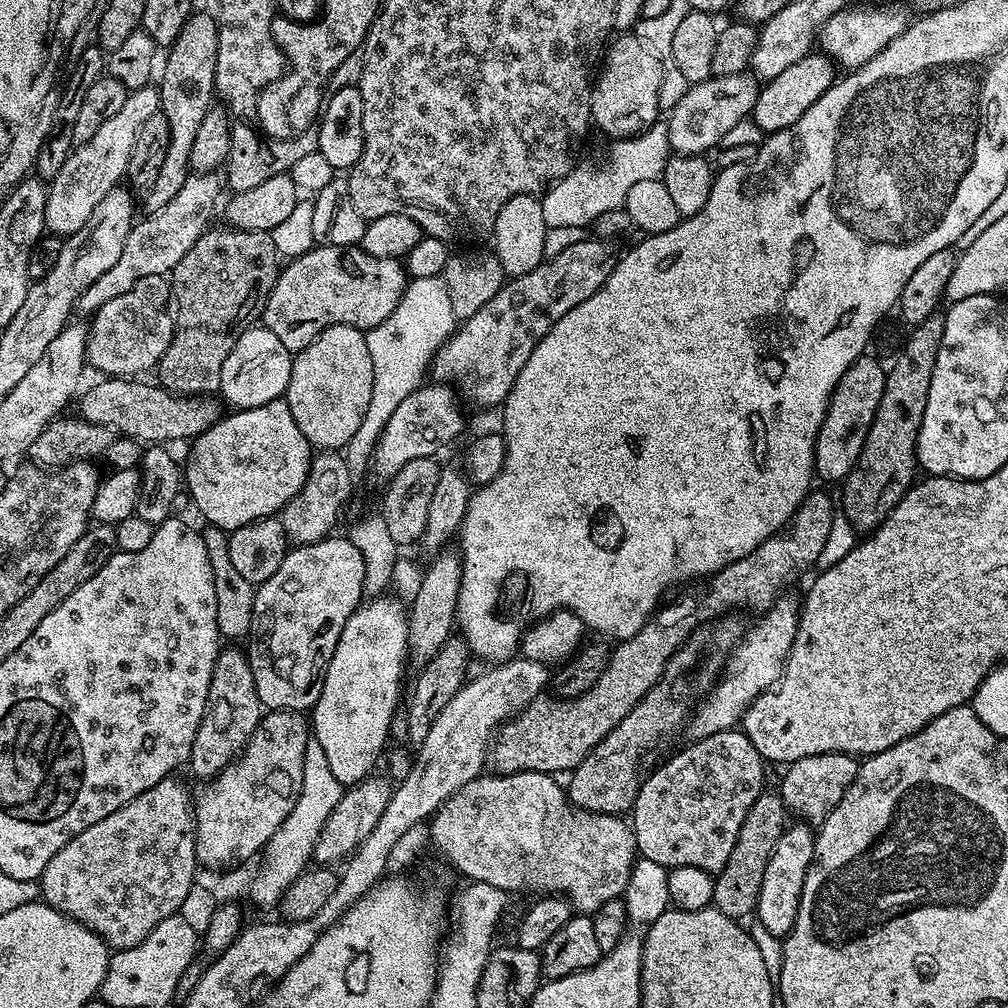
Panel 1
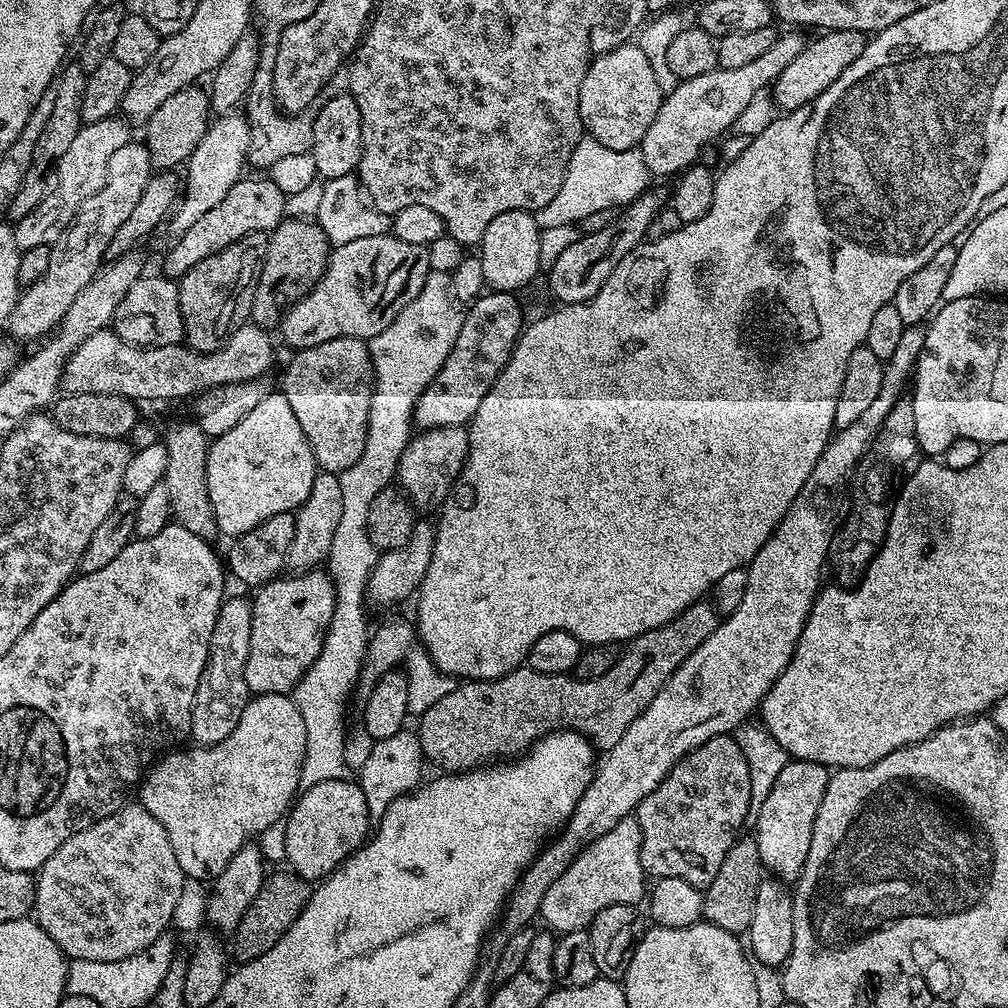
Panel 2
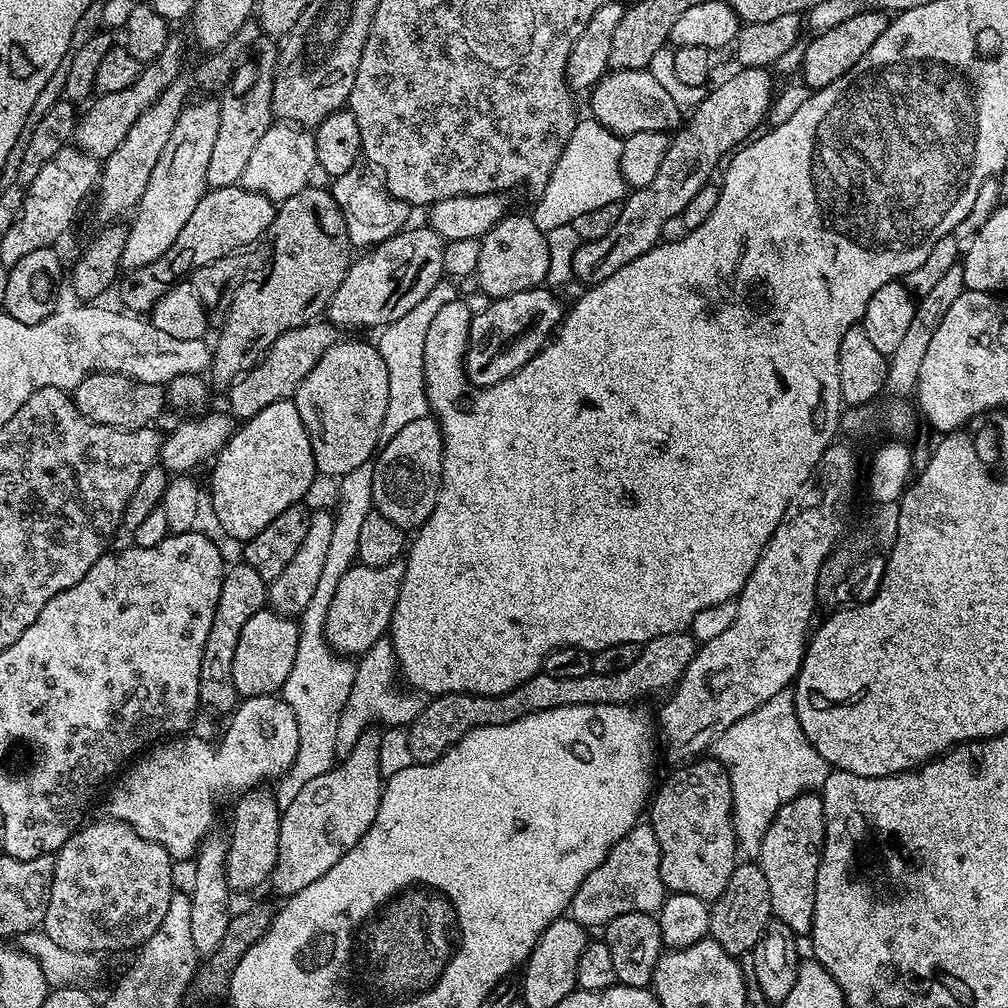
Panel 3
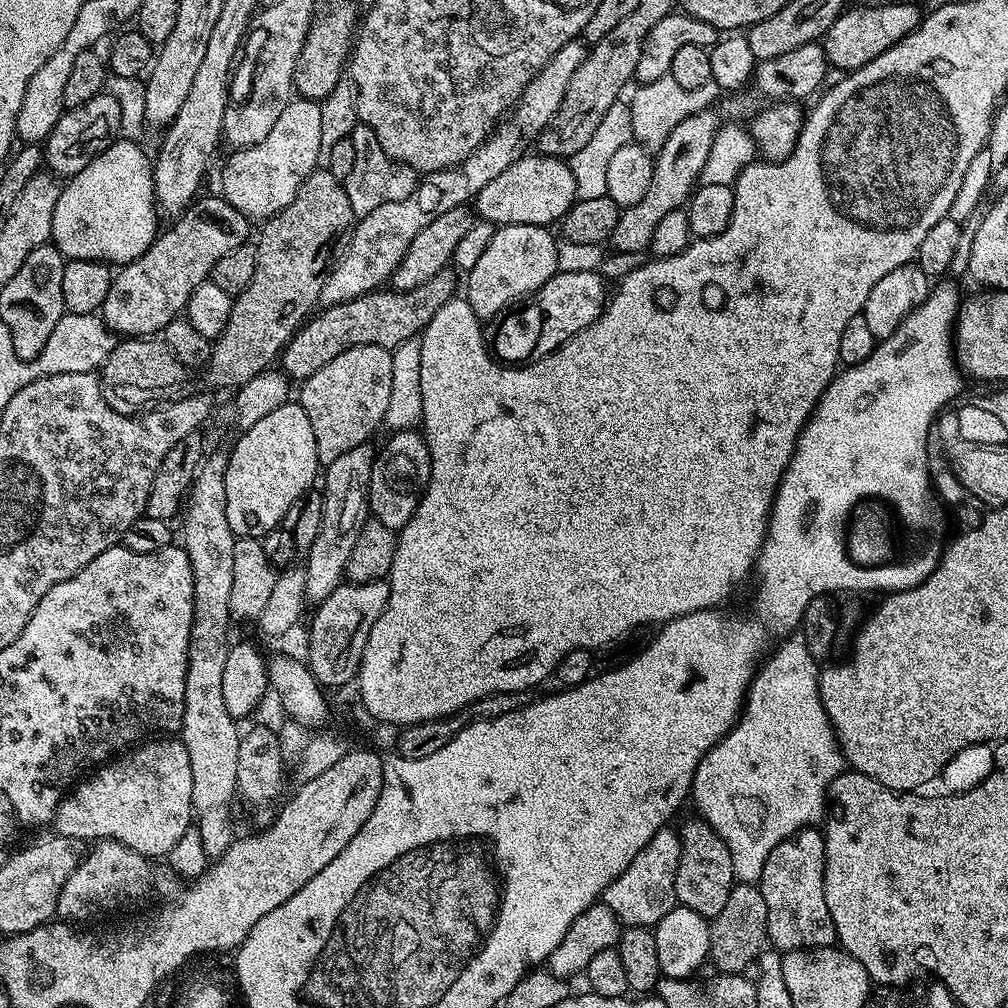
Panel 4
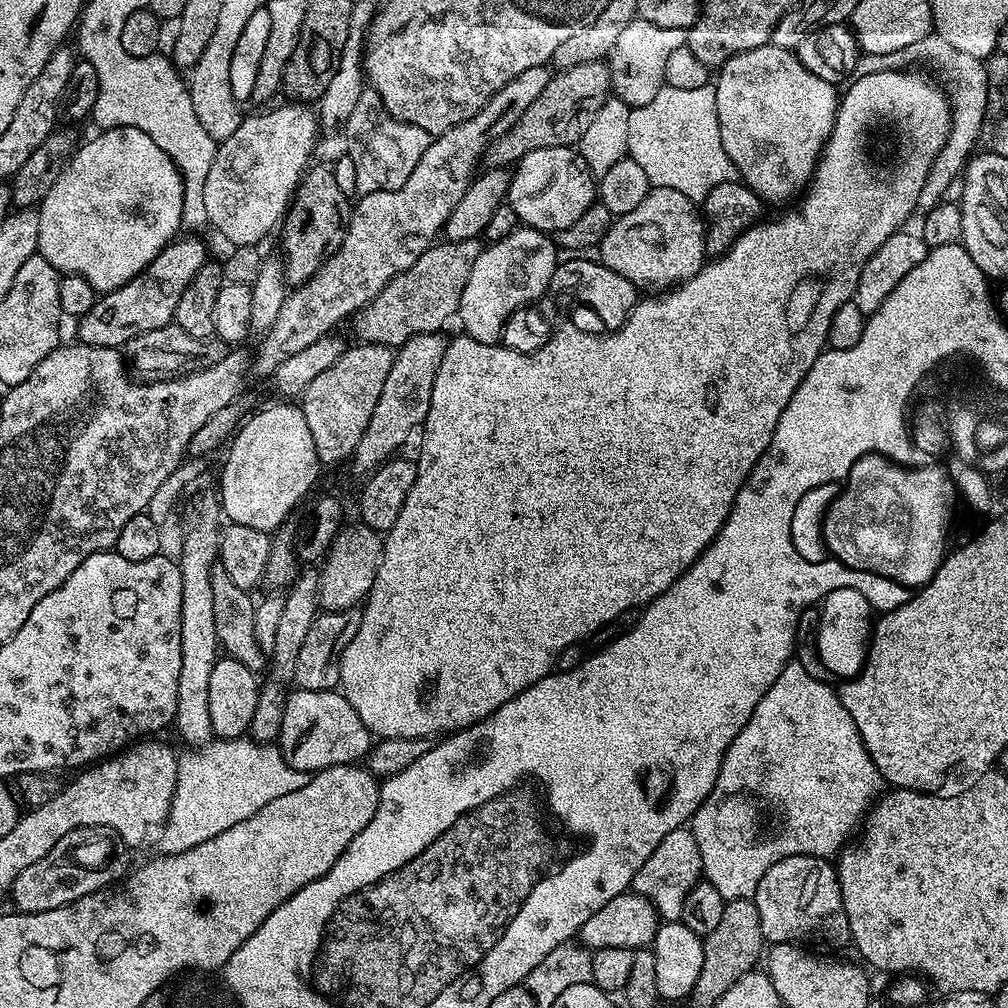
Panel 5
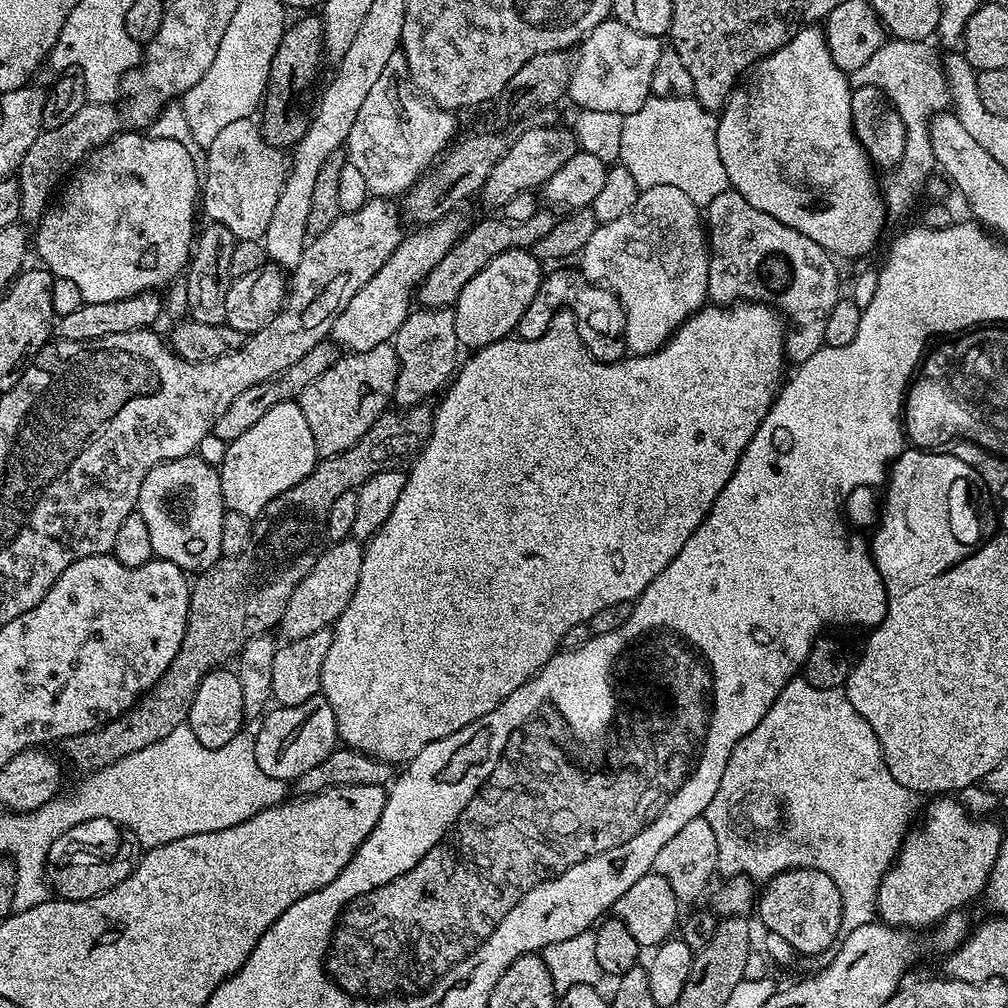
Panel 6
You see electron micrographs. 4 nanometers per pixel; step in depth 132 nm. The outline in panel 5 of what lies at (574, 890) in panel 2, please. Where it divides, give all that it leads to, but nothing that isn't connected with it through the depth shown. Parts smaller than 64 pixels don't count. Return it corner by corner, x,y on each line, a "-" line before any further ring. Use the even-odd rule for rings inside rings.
691,827
670,830
670,834
666,834
666,838
658,842
654,854
650,854
646,862
642,862
642,870
634,874
631,891
649,900
655,906
656,915
661,921
676,922
682,914
682,902
686,902
686,894
690,894
694,885
701,883
703,870
702,854
698,854
698,842

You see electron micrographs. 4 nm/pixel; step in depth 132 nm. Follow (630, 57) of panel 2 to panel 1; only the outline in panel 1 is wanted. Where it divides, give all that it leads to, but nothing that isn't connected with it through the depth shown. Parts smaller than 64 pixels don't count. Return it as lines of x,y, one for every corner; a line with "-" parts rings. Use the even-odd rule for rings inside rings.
634,32
620,36
614,38
605,51
602,70
594,80
589,100
593,125
614,140
636,136
659,121
661,80
664,77
663,61
657,58
657,50
649,41

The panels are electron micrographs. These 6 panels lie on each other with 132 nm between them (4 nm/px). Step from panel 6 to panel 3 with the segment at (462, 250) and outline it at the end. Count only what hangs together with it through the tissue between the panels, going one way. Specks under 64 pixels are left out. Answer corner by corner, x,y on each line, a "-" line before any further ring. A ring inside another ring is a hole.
331,322
320,323
303,324
294,330
286,330
286,334
282,334
278,342
270,346
270,350
249,372
245,372
227,385
226,408
237,421
250,419
254,414
266,410
266,406
274,406
274,402
295,397
298,386
304,381
306,374
310,374
310,370
318,366
318,358
322,358
322,354
326,354
326,350
330,350
330,346
337,343
337,325

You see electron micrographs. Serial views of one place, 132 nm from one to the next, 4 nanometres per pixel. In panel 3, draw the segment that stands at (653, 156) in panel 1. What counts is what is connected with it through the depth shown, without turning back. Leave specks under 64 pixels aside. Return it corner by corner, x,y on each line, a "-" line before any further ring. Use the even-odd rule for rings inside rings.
593,118
577,119
574,130
562,150
562,158
548,175
543,192
539,193
536,205
530,209
534,226
544,233
558,226
572,224
574,218
598,206
620,204
626,196
626,185
622,178
623,139

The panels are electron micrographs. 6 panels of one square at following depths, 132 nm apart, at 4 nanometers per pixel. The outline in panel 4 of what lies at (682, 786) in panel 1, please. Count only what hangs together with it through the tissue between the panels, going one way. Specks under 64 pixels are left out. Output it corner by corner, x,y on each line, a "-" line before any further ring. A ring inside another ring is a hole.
693,818
684,825
679,825
680,861
674,874
674,894
676,903
681,908
694,910
711,918
722,914
722,906
730,899
730,890
736,880
734,866
730,862
730,850
726,842
705,820

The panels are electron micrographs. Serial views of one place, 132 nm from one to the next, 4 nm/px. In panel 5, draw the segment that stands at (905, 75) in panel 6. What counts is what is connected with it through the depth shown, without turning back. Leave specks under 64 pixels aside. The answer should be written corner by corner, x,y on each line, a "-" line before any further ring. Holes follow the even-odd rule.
933,32
922,38
913,45
904,46
900,50
891,51
890,54
857,55
855,64
848,73
851,81
858,78
866,78
869,74
876,74
891,71
903,71
920,64
928,66
939,74
945,83
944,92
953,110
953,125
951,134
941,147
940,153
936,155
933,165
928,173
927,182
924,184
923,192
919,196
917,209
921,213
926,213
934,206
943,201
943,196
949,188
952,180
959,177
968,159
973,153
973,146
977,142
986,112
989,111
988,105
988,82
986,64
980,60
965,54
954,48
946,39

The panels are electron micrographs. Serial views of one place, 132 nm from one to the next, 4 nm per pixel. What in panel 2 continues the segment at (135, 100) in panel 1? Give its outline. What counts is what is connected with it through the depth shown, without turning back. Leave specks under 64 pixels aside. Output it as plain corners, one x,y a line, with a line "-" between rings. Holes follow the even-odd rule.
109,118
102,122
84,124
78,130
78,135
74,137
74,142
68,147
66,154
58,158
50,176
50,187
45,192
42,202
38,202
38,206
29,216
15,221
14,240
18,242
21,250
59,244
64,239
86,198
102,190
106,182
106,166
110,166
114,150
119,150
121,146
126,146
130,142
127,127
129,128
129,125
123,119

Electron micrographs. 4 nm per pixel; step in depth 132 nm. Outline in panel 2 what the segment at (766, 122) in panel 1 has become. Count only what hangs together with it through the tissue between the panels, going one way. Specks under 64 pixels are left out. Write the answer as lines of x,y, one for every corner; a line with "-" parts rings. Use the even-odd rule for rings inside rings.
828,30
817,36
820,36
817,40
809,39
805,43
802,54
798,54
798,58
794,58
794,62
790,62
790,66
786,66
786,70
782,70
782,74
778,74
776,81
770,85
776,106
784,112
793,112
811,104
822,90
842,78
842,70
846,70
846,66
862,54
866,43
865,33
854,30

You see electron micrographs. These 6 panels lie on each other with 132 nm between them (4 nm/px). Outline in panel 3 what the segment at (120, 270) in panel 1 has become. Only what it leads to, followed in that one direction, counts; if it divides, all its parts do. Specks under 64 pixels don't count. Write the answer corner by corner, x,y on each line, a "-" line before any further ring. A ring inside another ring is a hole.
275,51
268,52
260,60
260,73
244,100
244,108
221,107
218,118
218,135
214,142
214,151
210,153
210,166
206,166
206,182
209,189
230,188
239,185
242,170
246,170
246,162
250,162
250,154
254,154
254,146
262,139
262,134
274,122
272,115
272,88
277,83

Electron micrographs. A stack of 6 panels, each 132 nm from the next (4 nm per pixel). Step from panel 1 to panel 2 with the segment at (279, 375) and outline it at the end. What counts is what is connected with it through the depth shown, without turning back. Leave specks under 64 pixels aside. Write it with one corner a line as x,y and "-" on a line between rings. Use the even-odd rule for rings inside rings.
245,322
232,333
230,339
216,352
195,352
183,343
157,344
155,346
137,346
127,344
115,331
105,330
90,334
68,356
64,364
62,388
65,393
89,392
90,394
118,394
127,396
133,402
140,400
176,400
179,396
195,398
210,388
223,384
246,382
261,379
264,371
272,364
272,340
263,327
252,322

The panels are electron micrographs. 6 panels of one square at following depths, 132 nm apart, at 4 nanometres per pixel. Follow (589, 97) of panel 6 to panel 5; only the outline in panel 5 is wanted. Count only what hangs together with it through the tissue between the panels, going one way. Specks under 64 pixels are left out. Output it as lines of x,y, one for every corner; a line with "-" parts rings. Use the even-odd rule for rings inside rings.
639,18
632,20
630,26
622,30
618,42
614,42
614,50
606,58
612,83
611,95
631,109
646,106
646,102
650,102
658,95
658,90
665,87
664,75
670,54
673,50
685,47
685,44
685,30
654,26
654,22
646,22

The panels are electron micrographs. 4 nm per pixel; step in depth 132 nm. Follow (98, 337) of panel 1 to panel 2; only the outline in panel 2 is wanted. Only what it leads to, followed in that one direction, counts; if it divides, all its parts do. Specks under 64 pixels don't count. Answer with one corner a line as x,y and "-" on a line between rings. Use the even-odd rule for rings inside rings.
163,274
148,275
141,275
134,286
126,290
126,298
122,298
114,317
114,331
127,344
137,346
181,343
184,340
184,323
177,281

